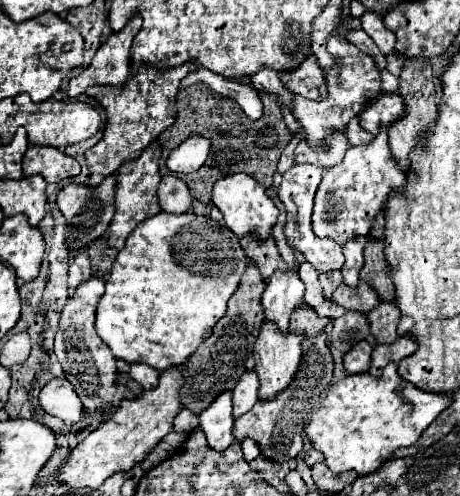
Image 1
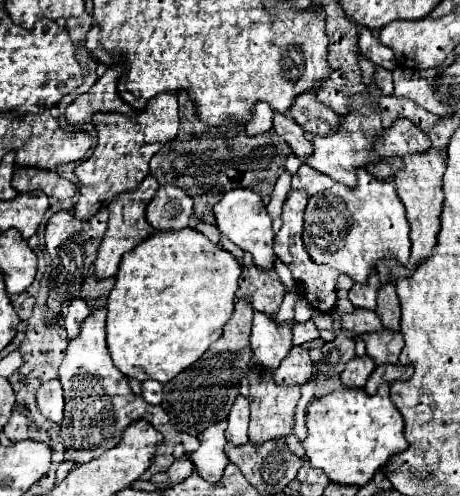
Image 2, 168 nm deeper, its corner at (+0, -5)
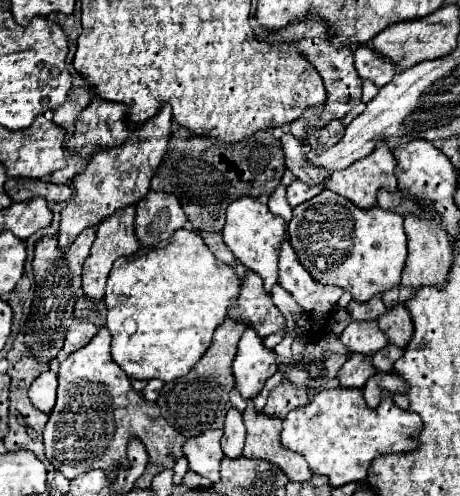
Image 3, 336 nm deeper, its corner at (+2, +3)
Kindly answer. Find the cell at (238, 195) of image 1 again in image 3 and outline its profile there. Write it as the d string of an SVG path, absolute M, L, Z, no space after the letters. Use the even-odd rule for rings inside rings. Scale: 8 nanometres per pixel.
M252 196L236 198L226 210L226 224L222 228L224 242L234 252L236 260L240 260L246 268L254 270L264 280L266 292L270 292L272 284L278 280L278 244L282 242L284 230L284 220L280 216L274 216L268 206L260 204Z

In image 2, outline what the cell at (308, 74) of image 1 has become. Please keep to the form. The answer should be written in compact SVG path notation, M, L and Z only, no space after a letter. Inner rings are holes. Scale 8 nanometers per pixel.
M304 92L302 96L298 96L292 108L288 110L288 116L312 136L324 136L328 132L334 132L338 124L338 116L330 108L320 104L316 100L316 94L312 92Z

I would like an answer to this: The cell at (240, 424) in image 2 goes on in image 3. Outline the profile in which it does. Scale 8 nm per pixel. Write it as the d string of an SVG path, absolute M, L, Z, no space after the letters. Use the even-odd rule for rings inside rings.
M230 408L226 414L226 424L224 424L224 436L222 436L222 450L230 458L242 456L244 448L244 438L246 438L246 428L242 424L242 412L236 408Z

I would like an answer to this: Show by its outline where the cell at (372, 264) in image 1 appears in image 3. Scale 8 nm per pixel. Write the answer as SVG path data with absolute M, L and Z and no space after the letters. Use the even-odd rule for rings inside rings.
M394 304L392 308L388 308L378 318L378 324L384 330L384 334L388 336L390 344L396 344L396 346L404 348L406 340L410 340L412 320L410 320L410 314L406 312L404 304Z

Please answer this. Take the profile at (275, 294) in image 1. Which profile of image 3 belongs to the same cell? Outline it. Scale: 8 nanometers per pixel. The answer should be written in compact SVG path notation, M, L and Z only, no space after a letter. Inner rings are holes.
M248 324L238 342L238 354L232 364L236 388L244 398L254 398L276 368L276 352L266 348L264 338L258 336L252 324Z

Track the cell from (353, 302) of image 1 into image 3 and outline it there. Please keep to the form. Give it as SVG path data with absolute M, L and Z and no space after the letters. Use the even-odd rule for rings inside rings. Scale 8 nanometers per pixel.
M376 320L350 322L346 330L340 334L340 340L350 352L360 352L366 356L372 356L374 352L378 352L378 348L384 348L388 344Z

